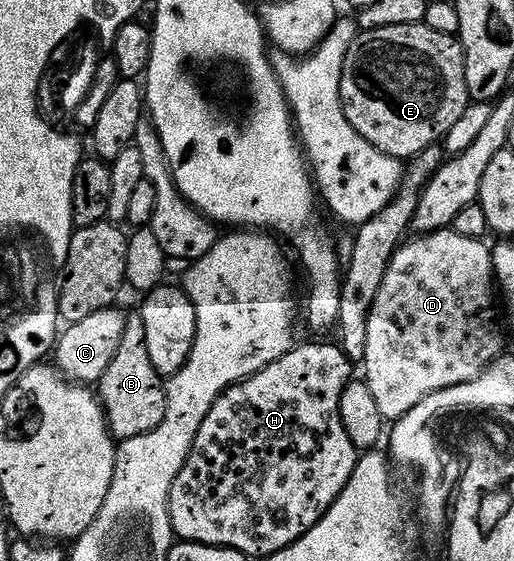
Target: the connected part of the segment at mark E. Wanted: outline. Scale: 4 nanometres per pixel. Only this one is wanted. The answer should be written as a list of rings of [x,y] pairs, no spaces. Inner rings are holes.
[[[421,22],[374,26],[373,29],[357,32],[356,37],[350,43],[350,47],[344,56],[342,75],[340,76],[340,95],[346,119],[350,121],[350,126],[354,127],[359,135],[362,135],[363,139],[372,143],[378,151],[382,151],[388,156],[399,159],[406,159],[406,157],[408,157],[407,159],[415,158],[417,153],[421,153],[426,147],[435,145],[443,139],[470,104],[470,98],[466,91],[466,75],[464,74],[464,49],[460,46],[459,40],[453,34],[432,30],[430,26]]]

